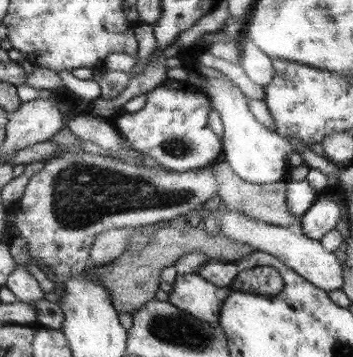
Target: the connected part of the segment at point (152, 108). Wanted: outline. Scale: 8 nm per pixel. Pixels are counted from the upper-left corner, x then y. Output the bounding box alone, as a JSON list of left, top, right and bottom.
[113,81,222,172]

